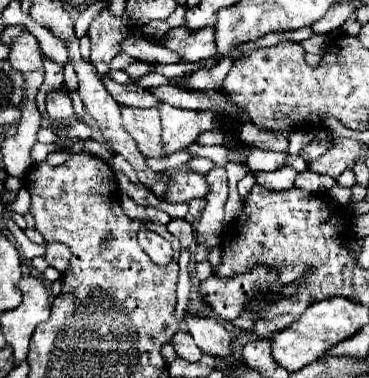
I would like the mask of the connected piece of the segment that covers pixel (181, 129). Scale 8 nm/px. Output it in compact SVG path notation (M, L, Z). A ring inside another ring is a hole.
M159 104L161 120L163 120L163 156L171 156L191 142L197 142L197 136L205 130L213 130L217 126L217 114L211 110L181 110L169 104Z

